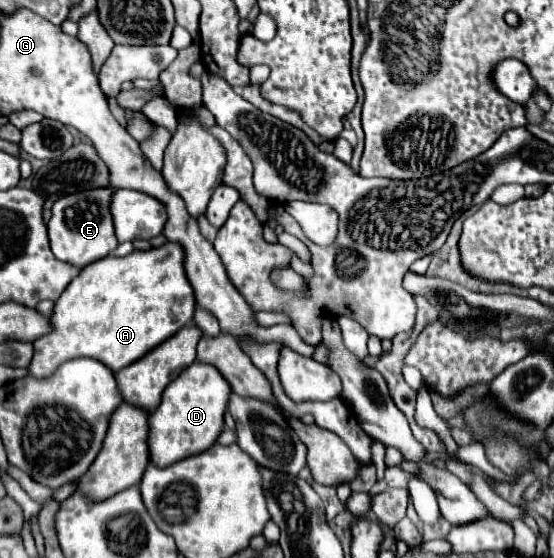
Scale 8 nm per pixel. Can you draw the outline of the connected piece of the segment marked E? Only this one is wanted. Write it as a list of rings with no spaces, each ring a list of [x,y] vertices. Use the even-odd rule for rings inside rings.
[[[85,190],[81,194],[69,194],[53,204],[53,216],[49,220],[51,250],[57,260],[77,268],[109,256],[117,248],[113,234],[113,220],[109,218],[109,194],[113,190]]]

